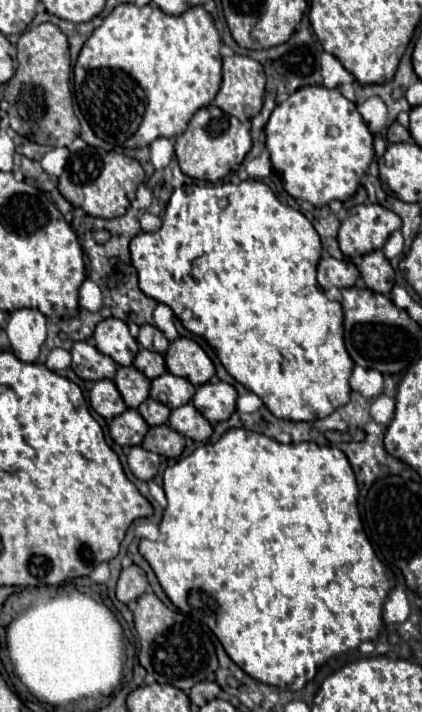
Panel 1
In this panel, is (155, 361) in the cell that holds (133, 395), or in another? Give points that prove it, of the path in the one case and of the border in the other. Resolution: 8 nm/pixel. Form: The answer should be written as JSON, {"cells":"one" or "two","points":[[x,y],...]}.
{"cells":"two","points":[[133,365],[138,370],[140,370],[142,374],[145,374],[148,378],[150,378],[150,380],[152,380]]}

